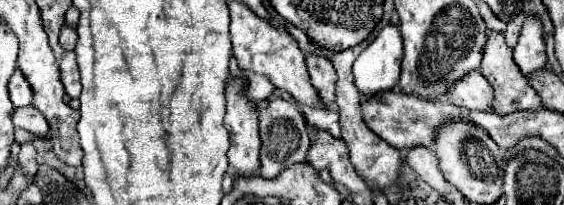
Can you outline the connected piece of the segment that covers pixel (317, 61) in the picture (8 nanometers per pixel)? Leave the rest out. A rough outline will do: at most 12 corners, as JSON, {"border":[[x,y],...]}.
{"border":[[305,54],[311,84],[327,110],[337,110],[337,74],[329,58]]}

